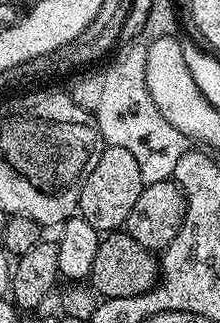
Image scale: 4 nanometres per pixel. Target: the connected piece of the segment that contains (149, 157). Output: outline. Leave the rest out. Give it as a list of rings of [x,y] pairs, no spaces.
[[[138,39],[127,45],[115,58],[110,58],[111,66],[102,70],[101,103],[93,111],[93,121],[99,130],[100,138],[107,145],[125,147],[137,159],[137,167],[141,167],[141,179],[144,185],[172,180],[175,176],[177,159],[189,148],[189,139],[161,111],[157,111],[157,103],[153,103],[153,95],[149,95],[149,87],[145,83],[145,59],[148,42]]]

